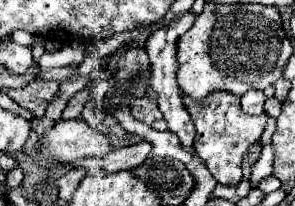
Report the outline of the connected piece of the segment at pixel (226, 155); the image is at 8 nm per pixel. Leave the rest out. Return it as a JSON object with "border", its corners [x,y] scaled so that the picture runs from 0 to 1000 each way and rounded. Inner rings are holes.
{"border":[[[722,447],[695,485],[647,485],[620,466],[620,505],[634,515],[634,544],[647,553],[661,592],[661,748],[695,777],[695,796],[736,796],[702,806],[708,835],[729,854],[729,874],[756,903],[797,903],[817,874],[817,767],[844,728],[851,699],[878,689],[898,602],[905,553],[885,563],[844,563],[817,534],[817,495],[783,447]]]}

